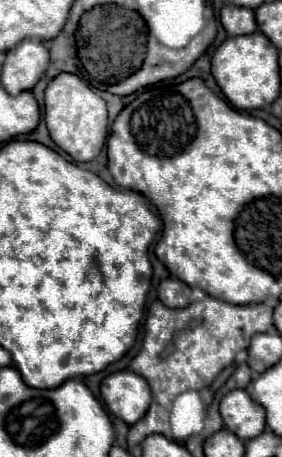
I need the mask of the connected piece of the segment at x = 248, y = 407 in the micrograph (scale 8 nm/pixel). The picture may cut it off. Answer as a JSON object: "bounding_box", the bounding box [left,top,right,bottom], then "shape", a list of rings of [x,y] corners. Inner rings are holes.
{"bounding_box":[219,390,265,440],"shape":[[[231,390],[223,396],[219,404],[225,426],[239,436],[249,440],[265,430],[265,410],[257,404],[247,390]]]}

